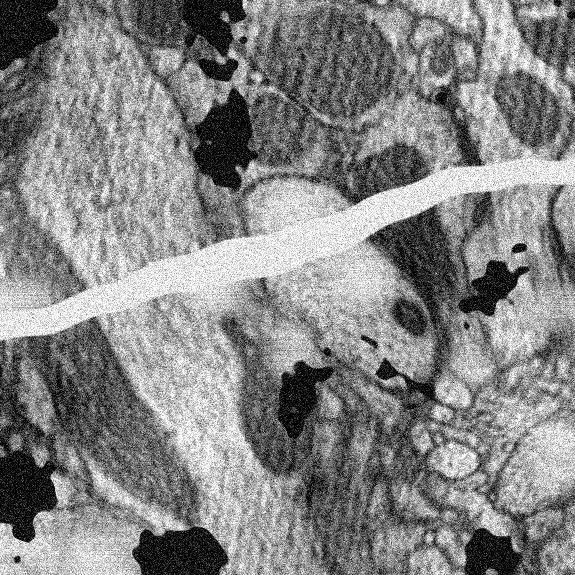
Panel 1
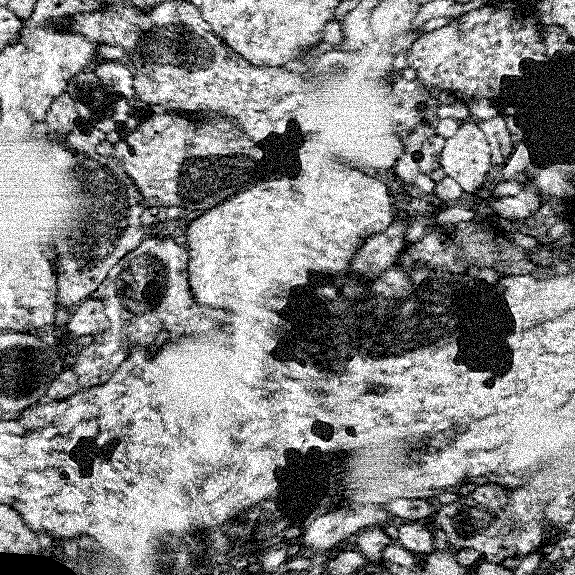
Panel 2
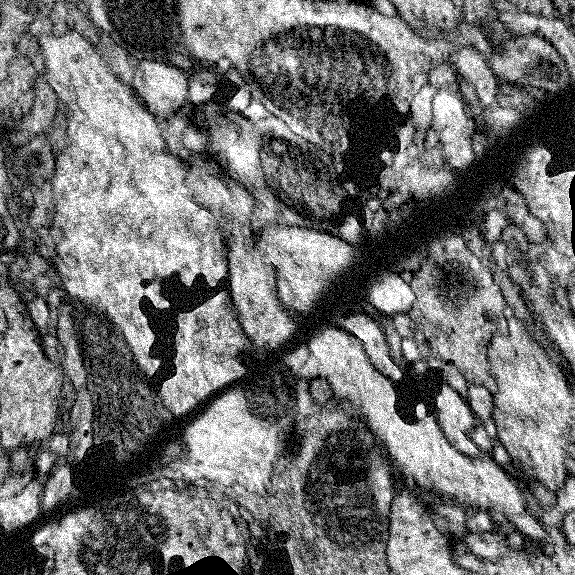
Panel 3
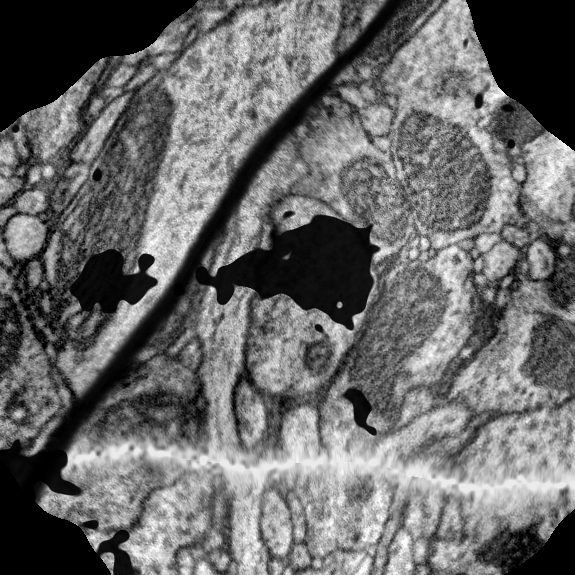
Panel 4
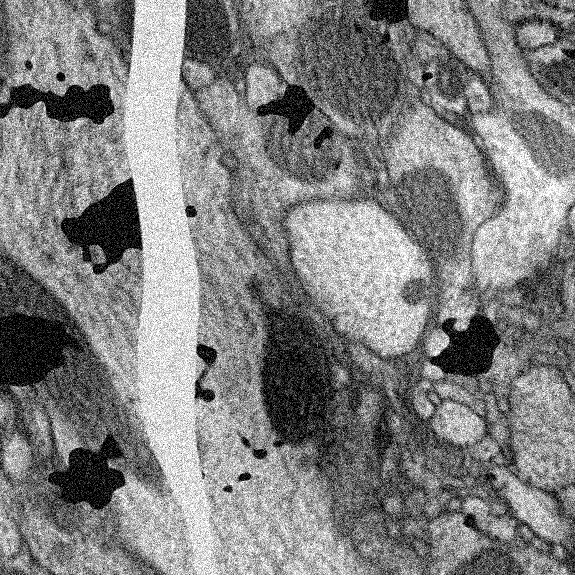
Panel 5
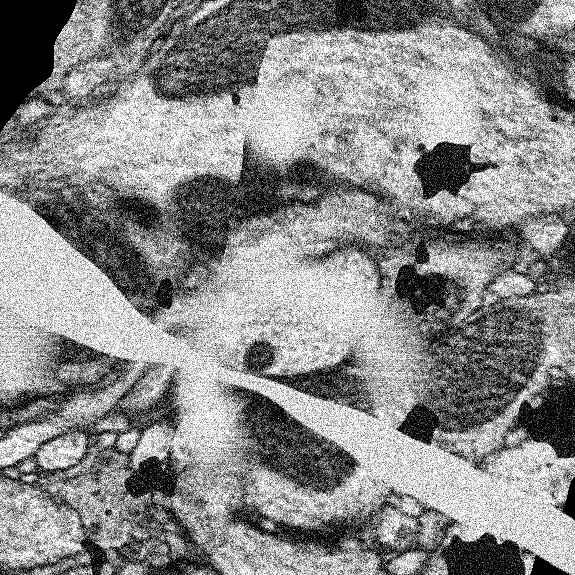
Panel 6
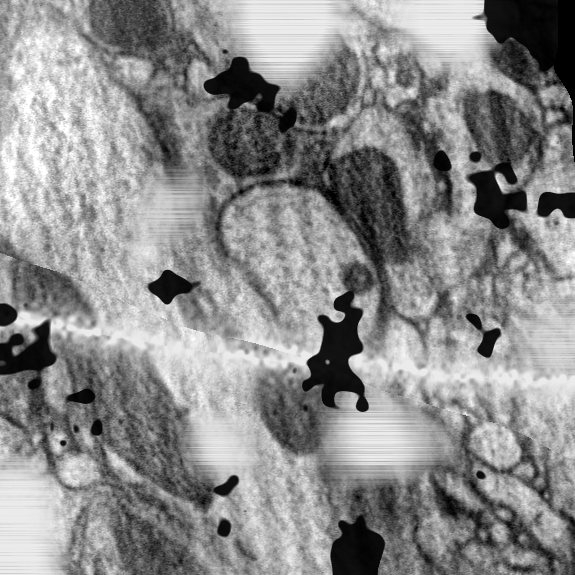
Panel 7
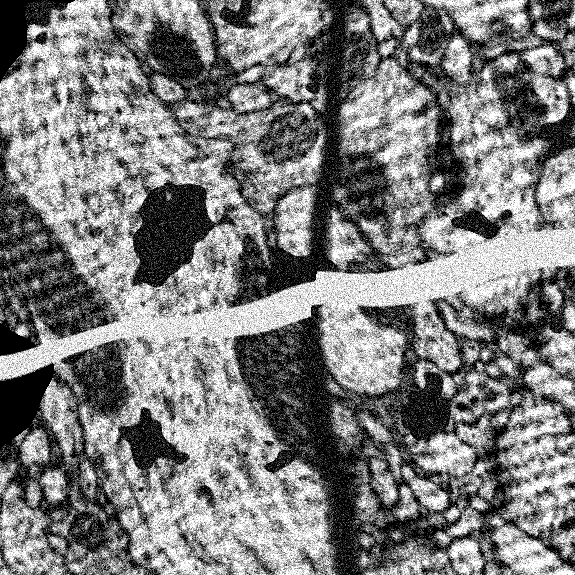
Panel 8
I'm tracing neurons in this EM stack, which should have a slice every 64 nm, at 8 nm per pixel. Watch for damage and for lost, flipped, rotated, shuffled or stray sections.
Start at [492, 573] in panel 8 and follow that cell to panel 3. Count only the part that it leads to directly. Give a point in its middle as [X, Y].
[488, 545]

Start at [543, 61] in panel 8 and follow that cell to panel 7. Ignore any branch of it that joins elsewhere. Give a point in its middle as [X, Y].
[556, 95]

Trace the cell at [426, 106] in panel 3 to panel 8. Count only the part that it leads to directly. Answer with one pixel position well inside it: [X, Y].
[385, 27]

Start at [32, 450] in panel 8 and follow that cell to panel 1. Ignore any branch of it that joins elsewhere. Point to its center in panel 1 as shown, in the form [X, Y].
[39, 454]

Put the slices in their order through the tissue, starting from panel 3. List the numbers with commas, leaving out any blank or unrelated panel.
3, 4, 6, 7, 1, 5, 2, 8

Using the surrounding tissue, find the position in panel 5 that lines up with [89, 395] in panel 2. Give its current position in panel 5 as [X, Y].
[187, 101]

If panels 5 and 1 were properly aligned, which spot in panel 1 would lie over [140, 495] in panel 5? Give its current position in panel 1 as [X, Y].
[172, 525]

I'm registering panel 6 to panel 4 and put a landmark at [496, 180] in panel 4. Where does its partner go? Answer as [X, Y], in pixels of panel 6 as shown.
[498, 421]

